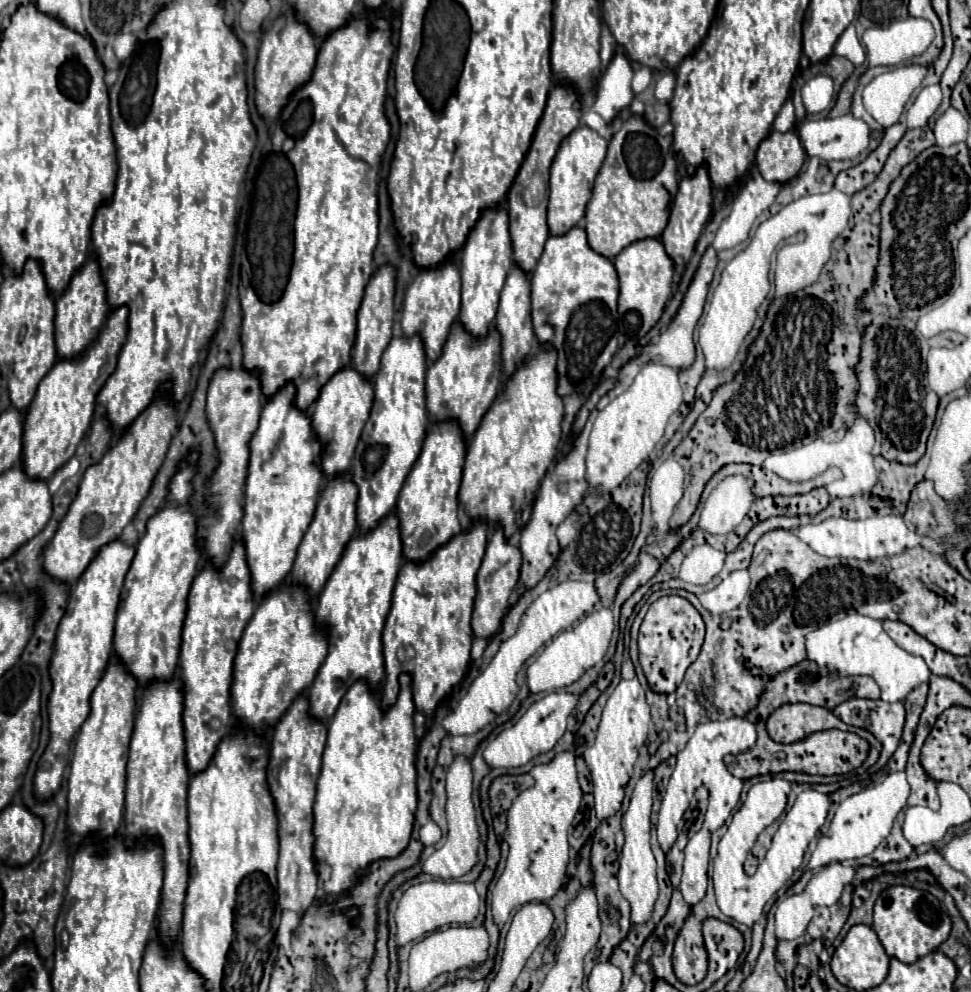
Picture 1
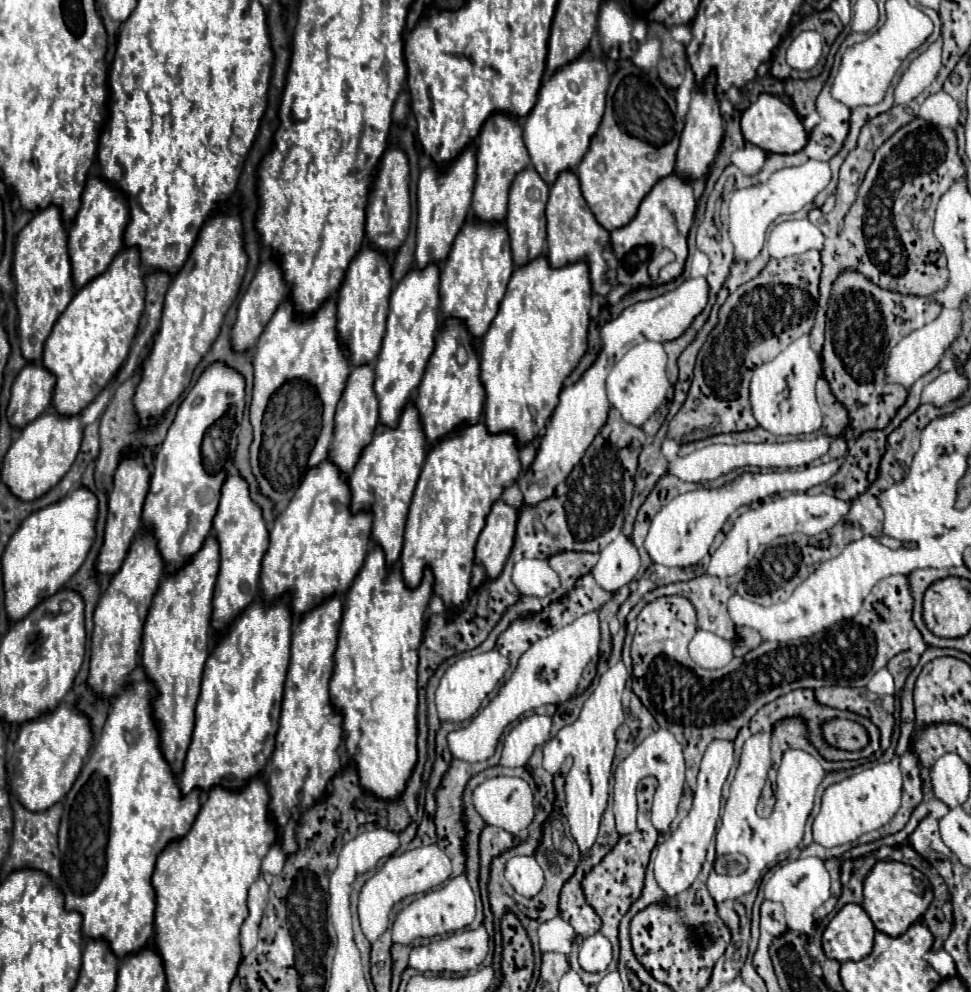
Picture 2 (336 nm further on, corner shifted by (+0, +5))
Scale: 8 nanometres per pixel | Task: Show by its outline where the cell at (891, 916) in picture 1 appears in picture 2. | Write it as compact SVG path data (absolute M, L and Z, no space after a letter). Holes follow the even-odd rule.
M878 861L872 871L864 877L864 911L870 915L874 927L886 935L898 937L902 935L912 923L916 923L928 905L932 903L932 885L912 865L898 863L898 861Z

